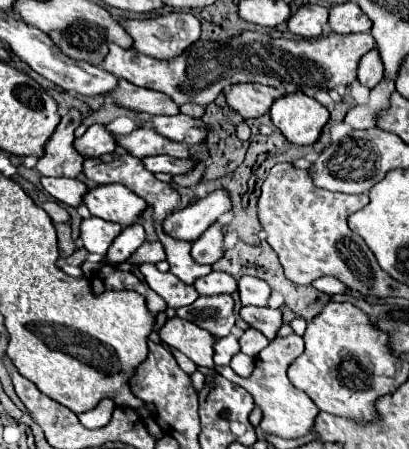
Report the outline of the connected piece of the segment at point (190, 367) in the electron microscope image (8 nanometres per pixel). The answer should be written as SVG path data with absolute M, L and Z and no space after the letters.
M170 347L170 349L178 365L181 367L181 369L183 369L183 371L189 374L192 374L196 371L197 365L192 360L190 360L187 356L185 356L185 354L172 347Z

